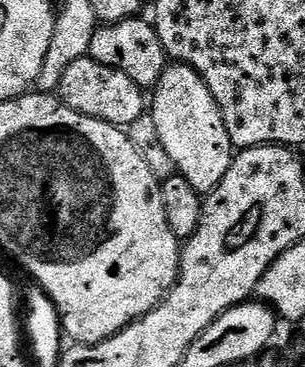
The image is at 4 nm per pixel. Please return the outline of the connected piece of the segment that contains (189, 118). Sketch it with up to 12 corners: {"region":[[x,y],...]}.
{"region":[[171,62],[149,114],[176,173],[200,194],[233,145],[197,70]]}

